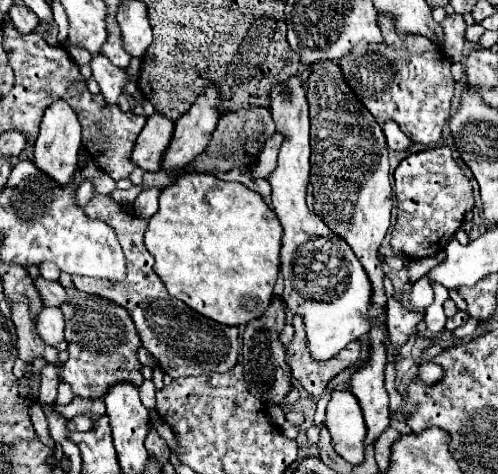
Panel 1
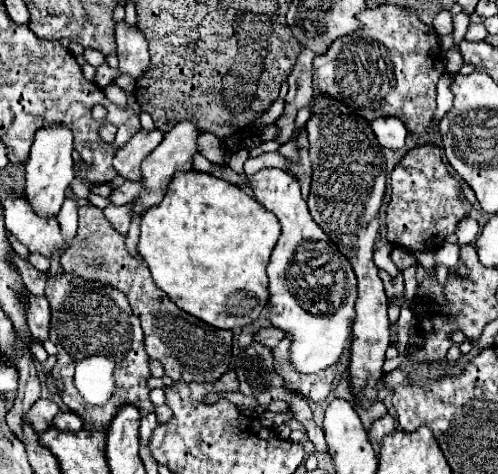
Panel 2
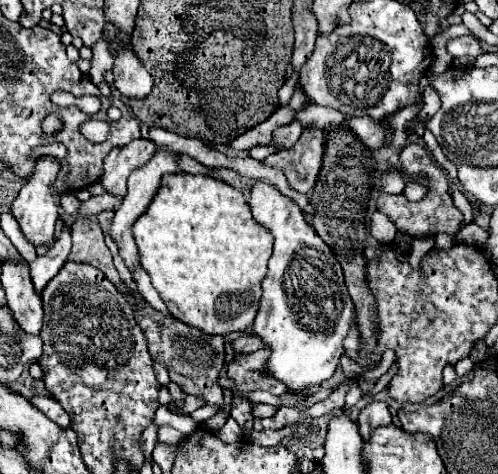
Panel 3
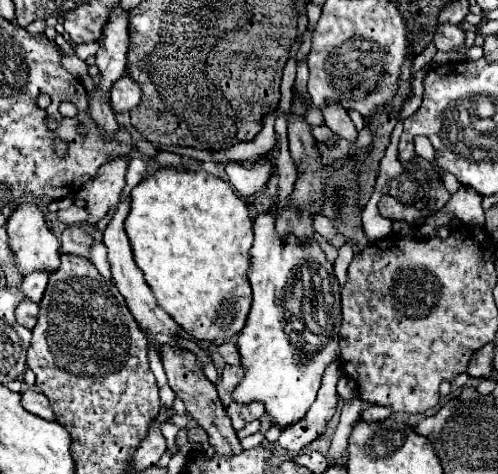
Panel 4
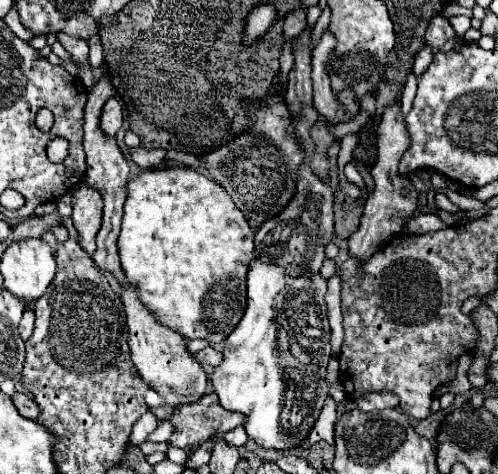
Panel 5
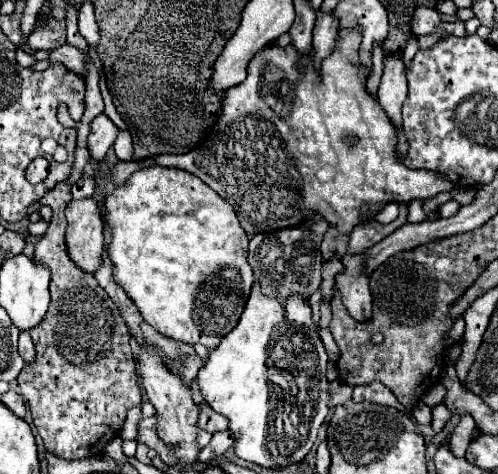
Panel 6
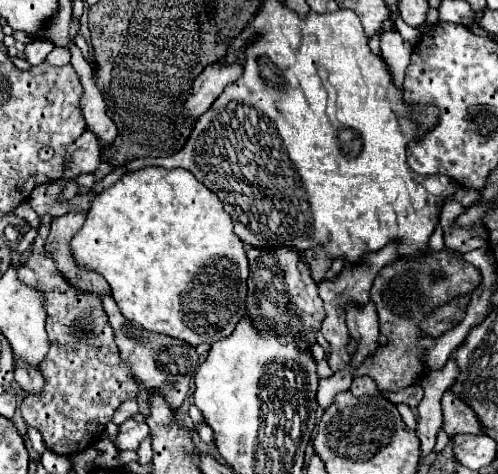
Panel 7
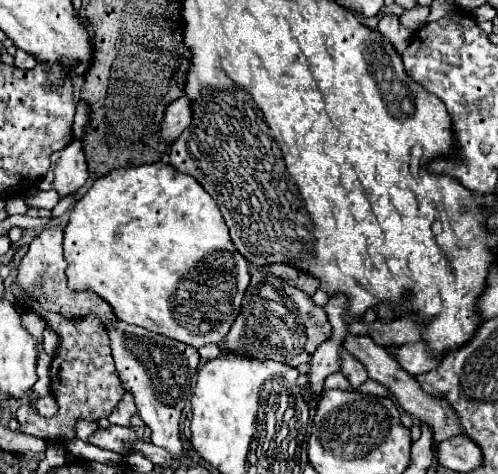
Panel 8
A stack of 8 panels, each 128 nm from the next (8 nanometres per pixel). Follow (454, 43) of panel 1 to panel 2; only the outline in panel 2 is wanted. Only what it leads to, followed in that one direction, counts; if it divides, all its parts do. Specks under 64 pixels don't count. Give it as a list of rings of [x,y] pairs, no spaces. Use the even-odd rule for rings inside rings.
[[[460,12],[460,14],[454,16],[454,42],[456,42],[456,44],[464,38],[468,24],[470,24],[470,18],[468,18],[466,12]],[[456,48],[448,50],[448,52],[442,56],[442,60],[444,60],[444,68],[446,68],[448,74],[458,74],[460,68],[462,68],[462,64],[464,64],[464,60],[462,60],[460,52],[456,52]]]

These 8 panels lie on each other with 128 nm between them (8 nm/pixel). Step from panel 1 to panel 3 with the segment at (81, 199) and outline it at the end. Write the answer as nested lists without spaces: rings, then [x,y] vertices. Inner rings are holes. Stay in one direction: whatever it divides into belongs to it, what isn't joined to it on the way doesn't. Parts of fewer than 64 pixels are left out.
[[[64,226],[62,236],[56,240],[56,244],[44,256],[38,256],[34,262],[30,262],[30,278],[38,294],[44,290],[48,280],[58,274],[58,270],[68,258],[68,252],[70,252],[70,232]]]

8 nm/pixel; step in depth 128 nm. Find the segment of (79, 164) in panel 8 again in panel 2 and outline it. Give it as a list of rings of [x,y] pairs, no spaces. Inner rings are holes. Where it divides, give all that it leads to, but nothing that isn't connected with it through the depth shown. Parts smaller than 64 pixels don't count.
[[[124,22],[116,26],[116,44],[118,44],[118,68],[120,74],[128,74],[138,80],[148,70],[148,42],[138,28],[128,28]]]

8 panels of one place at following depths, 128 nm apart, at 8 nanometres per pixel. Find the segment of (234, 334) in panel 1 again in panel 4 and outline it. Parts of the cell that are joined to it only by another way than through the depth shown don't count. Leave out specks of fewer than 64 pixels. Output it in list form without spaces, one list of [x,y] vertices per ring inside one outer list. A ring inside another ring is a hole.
[[[68,226],[60,238],[60,250],[88,258],[92,242],[94,242],[94,238],[82,226]],[[164,352],[162,356],[162,364],[170,382],[170,388],[174,390],[176,398],[180,398],[186,404],[186,412],[192,416],[192,420],[198,422],[198,426],[202,426],[208,434],[210,446],[214,448],[216,456],[232,456],[232,454],[240,454],[244,448],[240,444],[240,440],[236,438],[236,432],[228,420],[228,414],[224,412],[222,404],[218,402],[216,396],[216,386],[206,380],[204,372],[202,372],[202,364],[198,362],[198,358],[188,352],[188,356],[184,356],[184,352]]]

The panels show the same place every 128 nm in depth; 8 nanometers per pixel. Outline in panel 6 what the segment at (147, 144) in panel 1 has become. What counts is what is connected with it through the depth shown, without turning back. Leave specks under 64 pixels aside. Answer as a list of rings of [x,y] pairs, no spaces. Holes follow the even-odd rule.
[[[92,198],[72,200],[66,210],[66,252],[70,260],[84,272],[94,274],[100,268],[104,250],[102,214]]]

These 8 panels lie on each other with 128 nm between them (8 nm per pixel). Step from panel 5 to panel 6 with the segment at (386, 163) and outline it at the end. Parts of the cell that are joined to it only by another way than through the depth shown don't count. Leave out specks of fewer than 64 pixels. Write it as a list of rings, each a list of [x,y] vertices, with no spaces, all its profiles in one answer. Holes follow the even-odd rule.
[[[388,54],[384,56],[384,74],[382,82],[378,88],[378,102],[384,108],[384,112],[390,116],[394,126],[398,128],[398,154],[400,158],[408,150],[404,134],[402,134],[402,124],[400,124],[400,108],[406,100],[408,94],[408,84],[406,84],[406,72],[404,72],[404,62],[400,54]],[[346,254],[342,258],[346,272],[336,276],[336,288],[342,294],[348,314],[358,322],[368,322],[372,318],[372,296],[368,288],[368,276],[356,276],[356,264],[360,264],[360,256],[362,254]]]

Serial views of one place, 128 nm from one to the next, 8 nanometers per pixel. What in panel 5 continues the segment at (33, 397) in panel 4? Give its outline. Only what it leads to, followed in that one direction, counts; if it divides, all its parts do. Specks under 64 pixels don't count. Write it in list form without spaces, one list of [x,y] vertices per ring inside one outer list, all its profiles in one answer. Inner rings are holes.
[[[14,392],[10,398],[12,398],[14,406],[18,408],[18,412],[20,412],[24,418],[36,420],[36,414],[38,414],[38,404],[34,404],[32,396],[28,396],[28,394],[24,394],[24,392]]]

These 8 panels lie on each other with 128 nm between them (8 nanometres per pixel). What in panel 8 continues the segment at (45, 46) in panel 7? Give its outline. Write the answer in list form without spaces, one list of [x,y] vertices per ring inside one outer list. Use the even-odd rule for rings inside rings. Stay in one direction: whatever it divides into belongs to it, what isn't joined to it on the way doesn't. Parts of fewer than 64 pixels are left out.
[[[18,50],[18,52],[14,54],[14,66],[28,70],[28,68],[34,68],[34,66],[36,66],[36,60],[34,60],[34,56],[28,56],[28,52]]]

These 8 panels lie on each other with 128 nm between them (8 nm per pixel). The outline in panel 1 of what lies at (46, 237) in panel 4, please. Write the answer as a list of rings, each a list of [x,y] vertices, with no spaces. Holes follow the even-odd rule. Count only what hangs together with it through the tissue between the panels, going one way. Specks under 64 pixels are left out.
[[[56,100],[46,112],[40,122],[40,134],[34,144],[34,164],[48,176],[52,178],[58,186],[66,186],[72,182],[74,172],[76,172],[76,162],[78,162],[78,152],[80,152],[80,122],[78,116],[64,104],[64,100]]]

